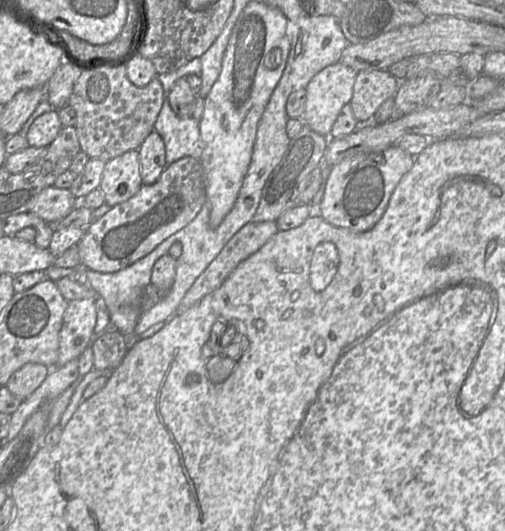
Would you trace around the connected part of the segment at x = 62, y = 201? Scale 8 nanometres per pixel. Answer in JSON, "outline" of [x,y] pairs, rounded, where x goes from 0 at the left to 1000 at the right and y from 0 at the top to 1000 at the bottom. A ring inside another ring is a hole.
{"outline":[[[105,348],[79,362],[59,399],[95,422],[113,422],[158,377],[137,356],[111,354]]]}

